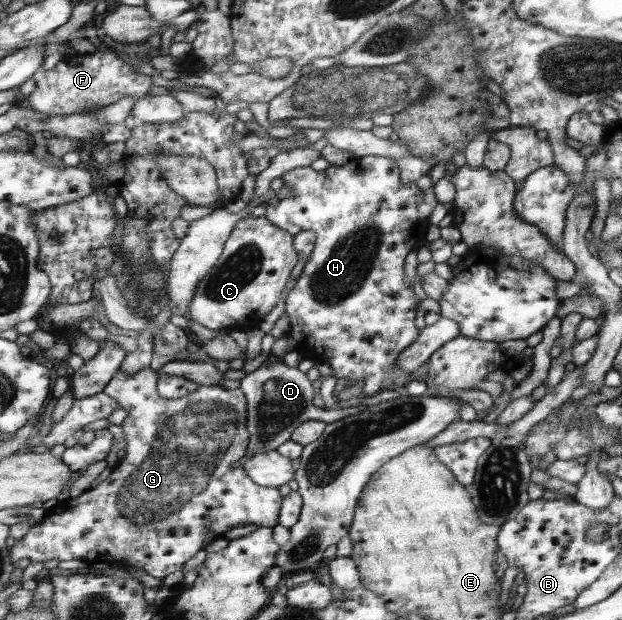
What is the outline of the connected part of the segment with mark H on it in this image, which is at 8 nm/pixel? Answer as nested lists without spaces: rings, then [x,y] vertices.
[[[376,156],[354,157],[347,165],[330,165],[324,171],[297,168],[281,176],[277,186],[283,185],[292,188],[292,195],[266,203],[263,216],[292,235],[312,231],[316,237],[312,254],[285,300],[290,326],[286,335],[294,339],[296,350],[305,359],[328,363],[336,379],[347,378],[348,387],[363,379],[365,395],[376,395],[391,385],[404,387],[411,374],[401,371],[398,357],[415,343],[421,331],[414,325],[418,307],[414,291],[404,281],[402,265],[404,257],[412,249],[417,251],[420,241],[424,243],[430,227],[428,215],[439,202],[436,194],[432,188],[420,191],[416,182],[402,183],[396,163]]]

